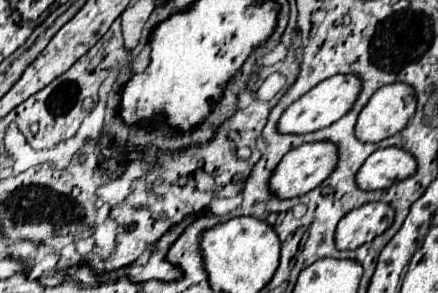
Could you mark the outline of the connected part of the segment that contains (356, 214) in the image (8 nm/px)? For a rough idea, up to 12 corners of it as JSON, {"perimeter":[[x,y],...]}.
{"perimeter":[[385,202],[345,214],[335,232],[339,250],[355,250],[393,222]]}

